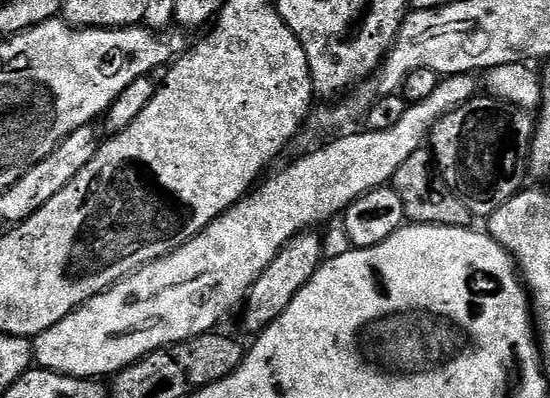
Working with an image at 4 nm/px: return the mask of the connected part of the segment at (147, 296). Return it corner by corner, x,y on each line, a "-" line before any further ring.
472,73
441,78
434,93
430,93
426,101
409,105
406,113
402,113
402,121
398,121
398,125
393,125
391,129
360,129
357,135
344,135
341,139
294,160
289,167
282,168
266,183
261,182
251,194
228,211
223,211
213,223
206,225
206,229
202,229
176,251
147,263
145,267
139,267
125,279
118,280
110,289
74,308
69,315
62,317
62,321
58,321
58,325
50,325
50,329
35,336
32,345
35,366
75,379
104,377
100,375
113,377
150,353
215,332
219,328
216,326
235,307
237,310
243,304
258,277
262,277
270,261
278,257
278,253
293,237
309,229
319,228
319,223
334,218
336,214
337,218
367,191
391,184
394,173
398,173
406,157
425,146
434,124
454,108
477,98
476,79
477,76

